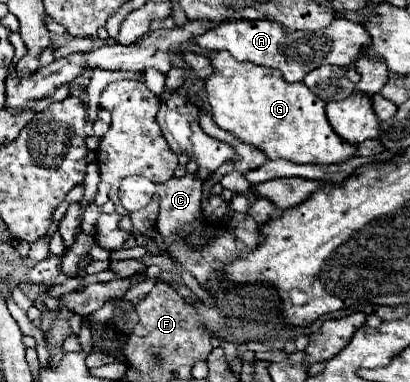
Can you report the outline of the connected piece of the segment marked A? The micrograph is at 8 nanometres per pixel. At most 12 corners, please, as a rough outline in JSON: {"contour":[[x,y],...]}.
{"contour":[[336,17],[322,31],[226,21],[196,35],[208,53],[280,69],[302,81],[350,65],[370,35]]}

